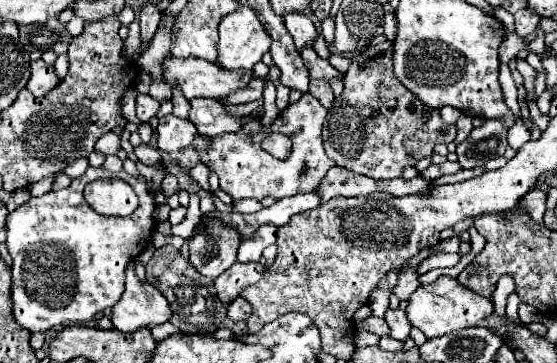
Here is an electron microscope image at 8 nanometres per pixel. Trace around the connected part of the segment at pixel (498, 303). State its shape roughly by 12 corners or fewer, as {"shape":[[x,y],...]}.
{"shape":[[504,275],[492,297],[496,315],[506,313],[506,299],[514,291],[514,279]]}

